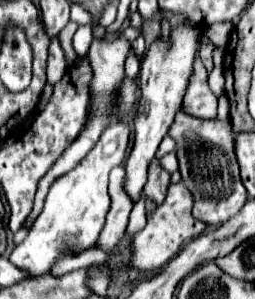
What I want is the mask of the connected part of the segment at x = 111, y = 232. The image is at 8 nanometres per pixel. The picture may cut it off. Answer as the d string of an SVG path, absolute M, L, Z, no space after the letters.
M114 167L110 173L110 211L106 215L106 225L98 237L98 249L102 251L112 251L120 239L126 233L126 225L128 225L128 215L132 211L132 201L130 197L124 193L122 189L122 181L124 181L124 167Z

